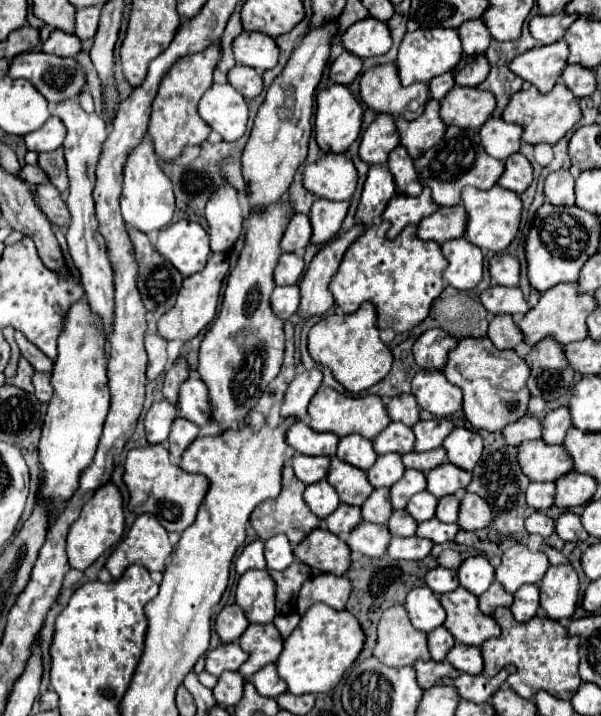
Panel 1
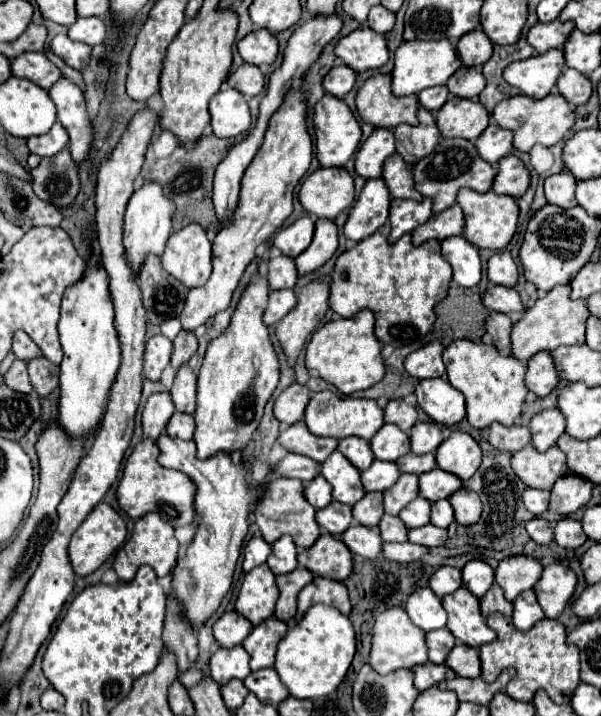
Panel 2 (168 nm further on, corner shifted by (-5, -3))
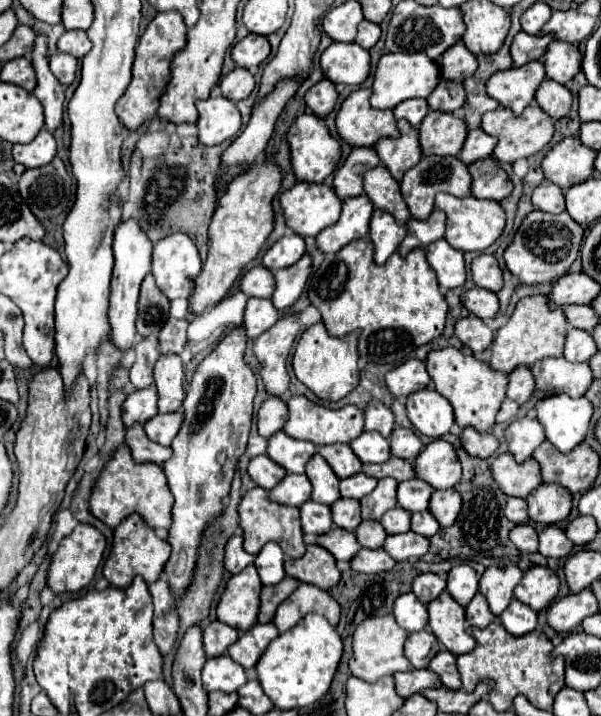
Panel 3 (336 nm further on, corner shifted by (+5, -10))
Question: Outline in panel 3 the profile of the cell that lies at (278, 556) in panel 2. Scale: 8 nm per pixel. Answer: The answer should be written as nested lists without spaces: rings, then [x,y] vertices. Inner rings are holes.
[[[268,542],[260,554],[256,556],[256,562],[254,562],[260,578],[262,578],[262,584],[266,586],[272,586],[272,584],[278,584],[286,572],[284,572],[284,554],[280,550],[278,544],[274,542]]]

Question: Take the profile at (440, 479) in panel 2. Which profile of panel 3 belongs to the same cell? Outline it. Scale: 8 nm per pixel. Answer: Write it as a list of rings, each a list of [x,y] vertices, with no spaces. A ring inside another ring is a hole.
[[[420,478],[398,484],[398,504],[408,512],[426,510],[432,494],[434,494],[434,488],[426,486],[426,482],[422,482]]]

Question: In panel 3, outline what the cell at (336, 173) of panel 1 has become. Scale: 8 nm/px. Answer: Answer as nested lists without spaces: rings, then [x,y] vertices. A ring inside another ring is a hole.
[[[298,182],[296,186],[280,194],[280,204],[286,216],[288,228],[302,238],[318,236],[324,228],[338,222],[342,202],[334,196],[334,188],[328,184]]]

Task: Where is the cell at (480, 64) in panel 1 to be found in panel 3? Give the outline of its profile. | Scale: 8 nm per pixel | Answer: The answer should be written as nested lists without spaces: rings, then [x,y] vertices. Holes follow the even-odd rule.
[[[446,78],[440,80],[440,84],[434,88],[434,92],[430,94],[428,106],[432,110],[440,110],[440,112],[454,112],[456,108],[464,106],[466,102],[466,92],[462,90],[462,82],[450,82]]]

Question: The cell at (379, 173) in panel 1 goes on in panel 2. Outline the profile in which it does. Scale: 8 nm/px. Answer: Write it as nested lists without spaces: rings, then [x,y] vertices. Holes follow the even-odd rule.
[[[384,179],[366,181],[360,197],[356,199],[350,215],[344,223],[344,235],[350,241],[362,241],[370,237],[388,219],[390,193]]]

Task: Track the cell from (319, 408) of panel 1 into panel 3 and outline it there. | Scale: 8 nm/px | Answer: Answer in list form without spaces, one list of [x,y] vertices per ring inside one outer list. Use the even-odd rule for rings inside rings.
[[[290,396],[288,400],[290,418],[284,426],[284,432],[296,440],[308,440],[316,446],[326,446],[334,442],[352,442],[364,432],[364,412],[356,406],[344,406],[340,410],[330,410],[320,404],[312,404],[306,396]]]

